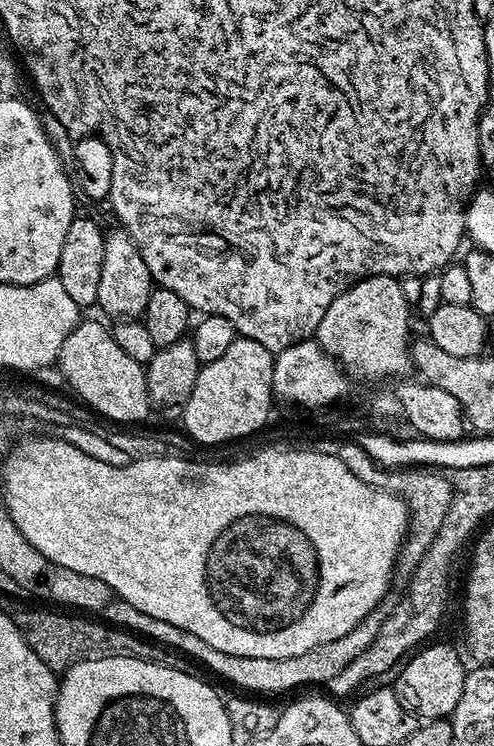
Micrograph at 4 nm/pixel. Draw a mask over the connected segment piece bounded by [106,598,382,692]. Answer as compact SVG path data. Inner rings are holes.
M113 598L106 607L107 623L121 629L135 632L161 646L167 646L184 656L198 662L201 660L210 671L224 680L229 680L236 688L245 688L248 692L288 692L291 688L304 688L307 684L327 685L344 670L371 643L382 629L379 615L373 614L364 623L359 624L350 634L338 638L334 642L326 642L314 646L314 650L306 650L306 654L298 654L294 658L242 658L238 654L222 654L222 650L214 650L214 646L206 646L202 638L194 638L186 630L178 630L178 626L170 626L170 622L162 622L162 618L150 618L150 614L142 614L138 606L130 606L130 602Z

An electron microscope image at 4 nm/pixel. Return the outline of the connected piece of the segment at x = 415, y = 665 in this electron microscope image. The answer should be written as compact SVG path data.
M429 643L415 654L409 655L403 661L404 669L397 674L396 681L391 681L390 684L392 692L398 702L402 702L404 709L424 722L451 717L458 706L466 675L466 667L464 668L463 662L460 661L459 654L448 644L434 643Z

